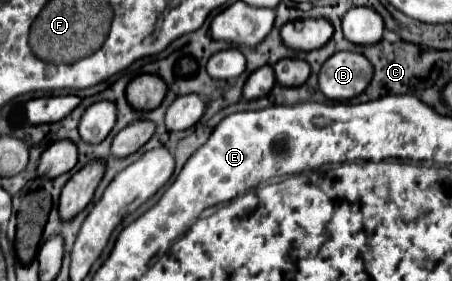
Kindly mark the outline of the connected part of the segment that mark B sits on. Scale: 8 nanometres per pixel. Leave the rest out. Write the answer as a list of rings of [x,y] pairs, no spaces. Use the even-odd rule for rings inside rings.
[[[336,53],[320,69],[318,89],[330,101],[348,101],[360,95],[372,79],[372,65],[358,53]]]

